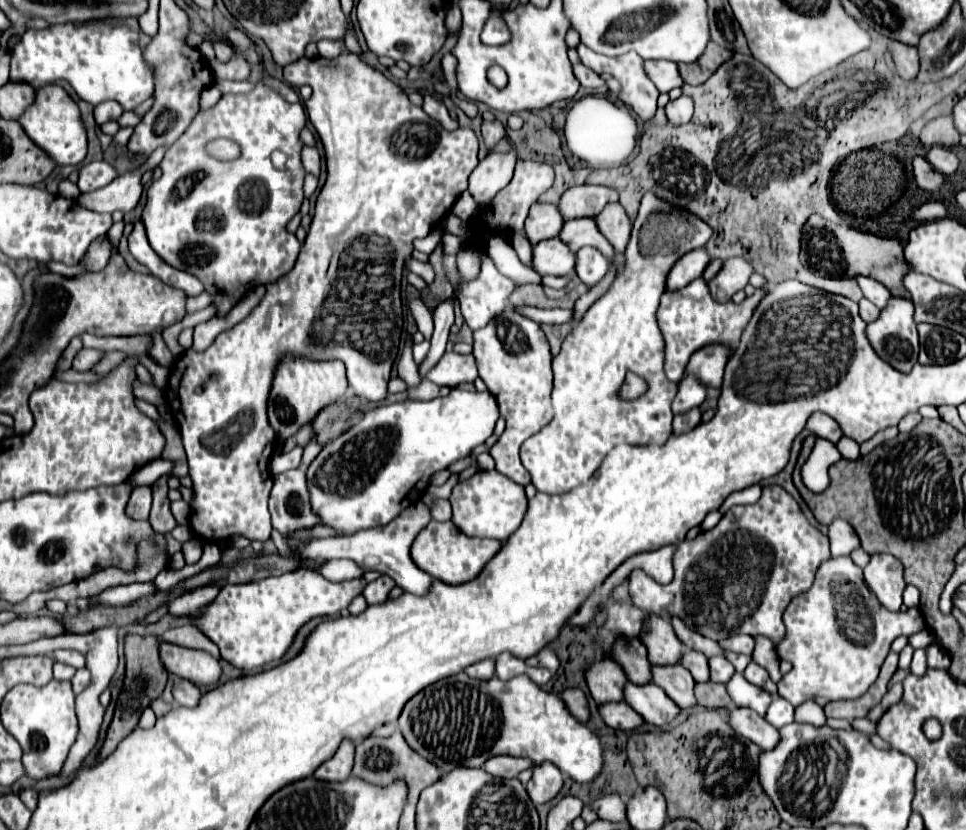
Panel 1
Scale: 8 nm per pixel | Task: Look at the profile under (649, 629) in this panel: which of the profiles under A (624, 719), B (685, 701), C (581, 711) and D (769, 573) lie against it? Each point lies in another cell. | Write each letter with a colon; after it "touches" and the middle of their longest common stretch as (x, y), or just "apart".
A: apart
B: touches (665, 664)
C: apart
D: touches (660, 616)

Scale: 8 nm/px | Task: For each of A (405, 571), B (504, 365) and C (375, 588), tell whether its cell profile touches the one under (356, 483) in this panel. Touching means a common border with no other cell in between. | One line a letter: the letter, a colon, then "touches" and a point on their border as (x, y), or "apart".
A: touches (381, 525)
B: touches (496, 402)
C: apart

